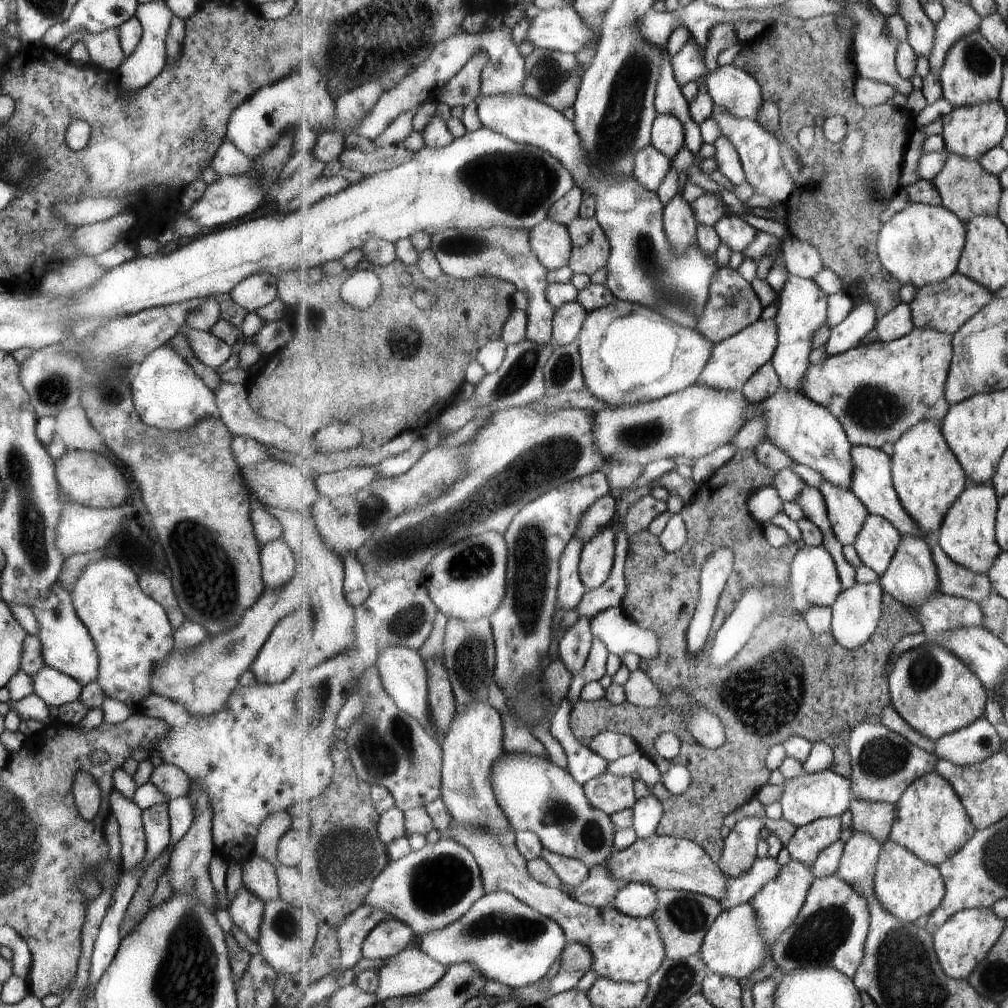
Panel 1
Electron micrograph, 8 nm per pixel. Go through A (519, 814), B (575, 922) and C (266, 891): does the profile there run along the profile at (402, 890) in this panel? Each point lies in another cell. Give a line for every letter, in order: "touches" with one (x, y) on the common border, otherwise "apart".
A: apart
B: touches (474, 856)
C: apart

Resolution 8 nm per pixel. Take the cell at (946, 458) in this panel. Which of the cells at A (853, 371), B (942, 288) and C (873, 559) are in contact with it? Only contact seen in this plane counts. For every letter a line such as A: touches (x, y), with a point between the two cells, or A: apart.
A: touches (913, 425)
B: apart
C: apart

